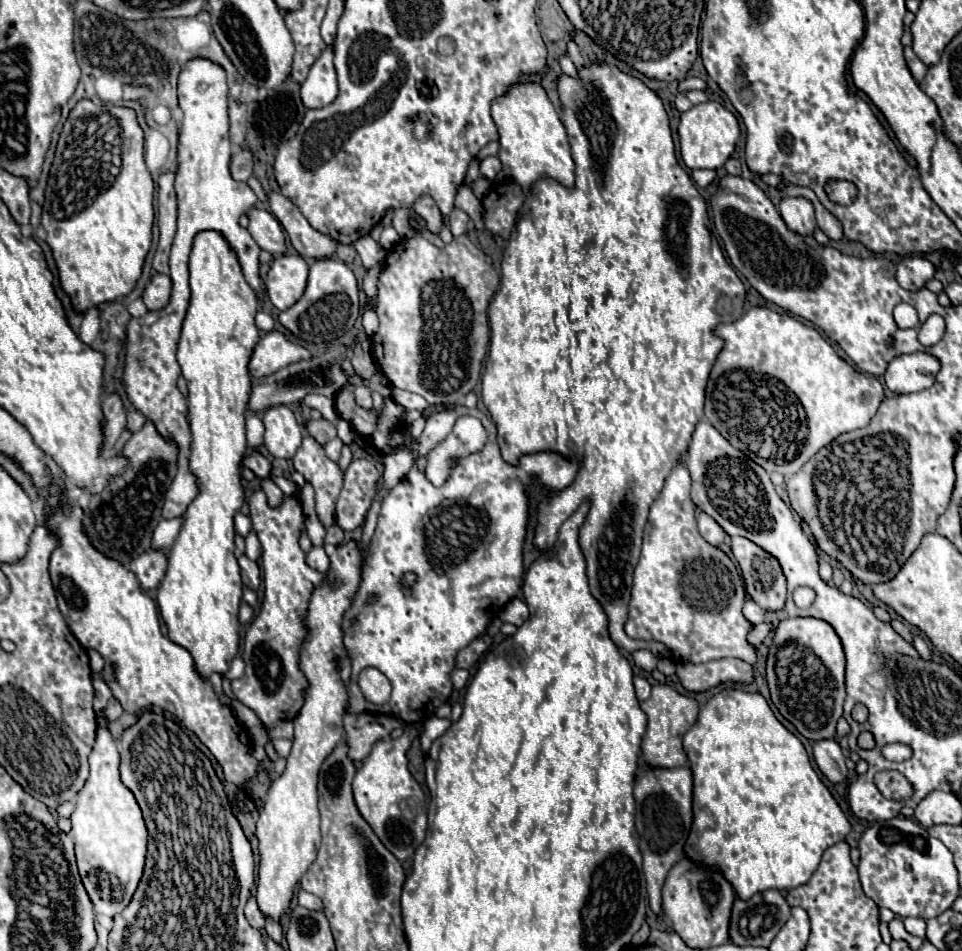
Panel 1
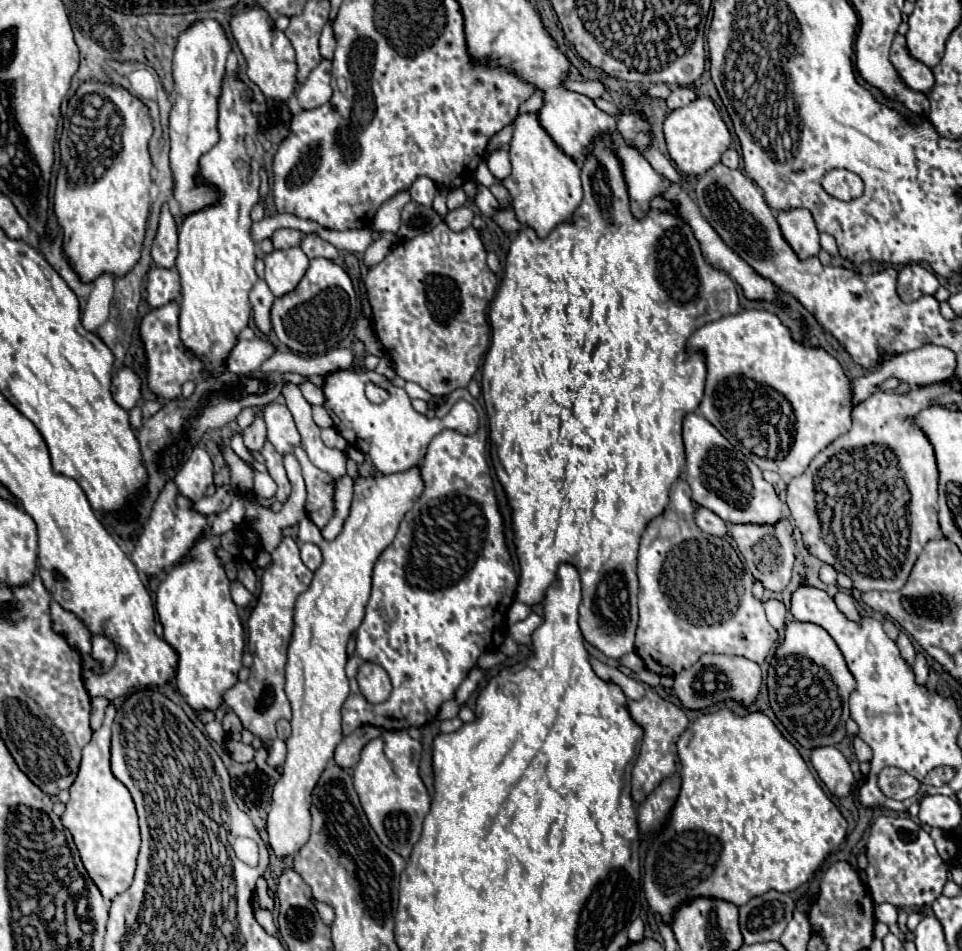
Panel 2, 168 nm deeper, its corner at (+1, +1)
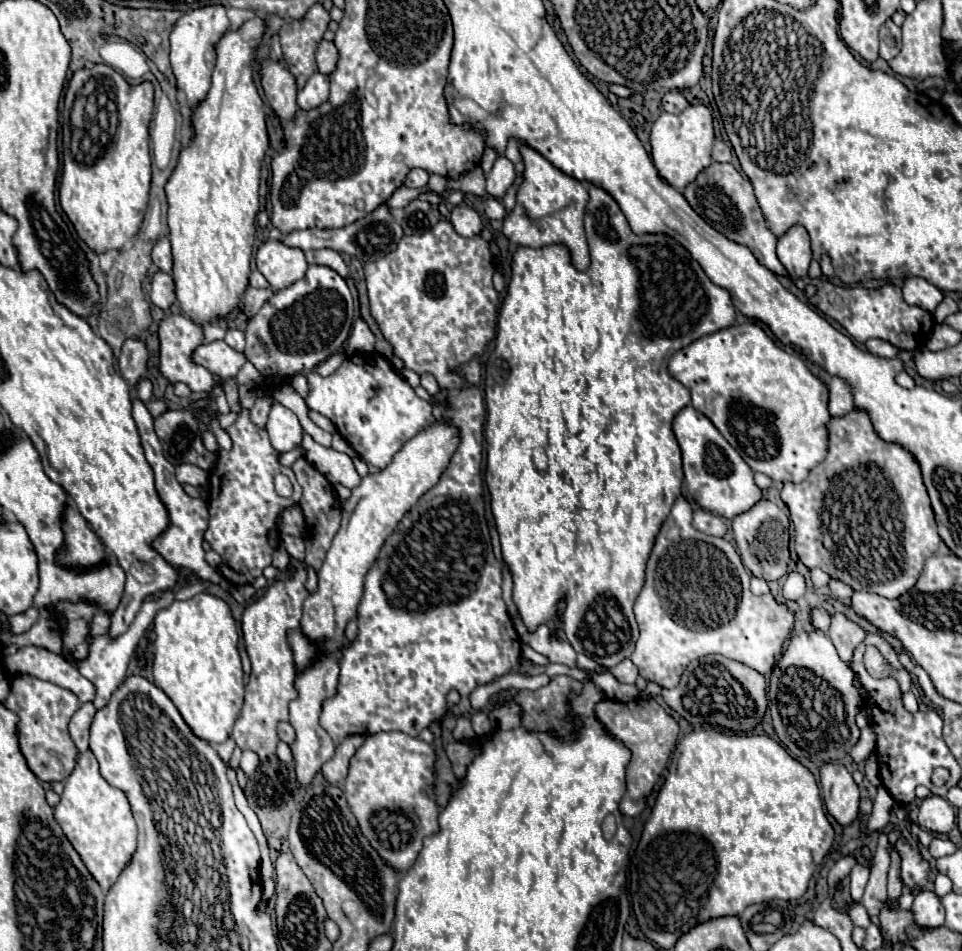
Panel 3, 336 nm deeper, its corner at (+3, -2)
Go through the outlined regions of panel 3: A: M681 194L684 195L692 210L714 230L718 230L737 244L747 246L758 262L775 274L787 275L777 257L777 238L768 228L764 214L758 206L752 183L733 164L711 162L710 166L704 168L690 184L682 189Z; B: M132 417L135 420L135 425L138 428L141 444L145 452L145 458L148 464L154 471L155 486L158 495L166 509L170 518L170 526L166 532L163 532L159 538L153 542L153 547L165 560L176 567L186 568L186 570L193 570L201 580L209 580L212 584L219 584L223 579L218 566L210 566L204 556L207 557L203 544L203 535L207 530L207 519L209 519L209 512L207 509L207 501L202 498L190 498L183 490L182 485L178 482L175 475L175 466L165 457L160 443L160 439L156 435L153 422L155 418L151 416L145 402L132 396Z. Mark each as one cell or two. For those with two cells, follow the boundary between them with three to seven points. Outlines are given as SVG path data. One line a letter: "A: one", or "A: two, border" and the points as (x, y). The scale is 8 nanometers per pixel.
A: one
B: one

